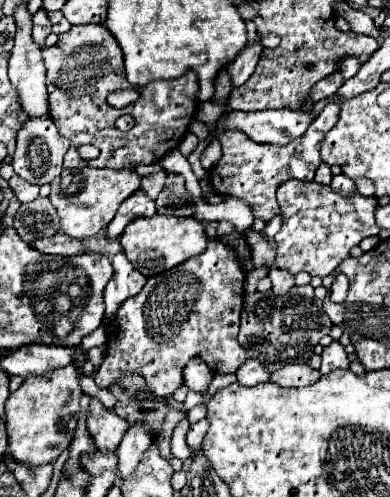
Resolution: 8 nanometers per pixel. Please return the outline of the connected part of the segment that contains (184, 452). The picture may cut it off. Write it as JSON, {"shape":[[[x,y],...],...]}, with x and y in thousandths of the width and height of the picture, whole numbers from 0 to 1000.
{"shape":[[[472,835],[472,843],[462,847],[462,855],[456,855],[456,863],[446,867],[446,879],[441,879],[441,915],[467,928],[485,922],[492,911],[482,895],[477,895],[482,863],[487,863],[487,851],[482,851],[482,843]]]}

